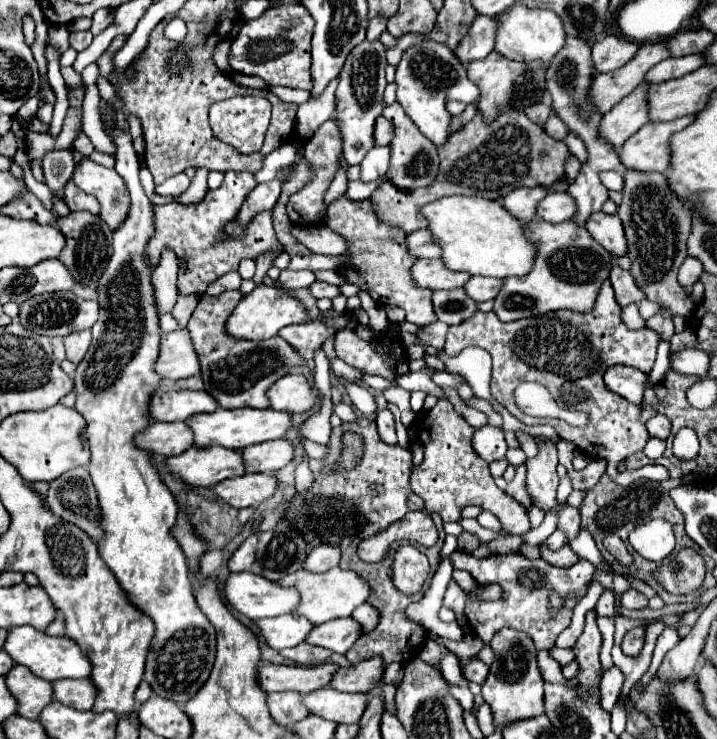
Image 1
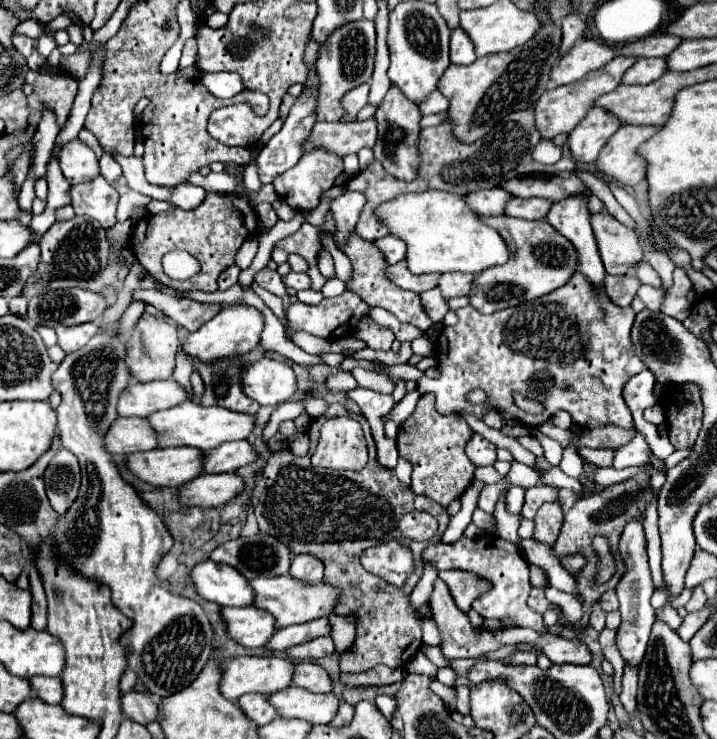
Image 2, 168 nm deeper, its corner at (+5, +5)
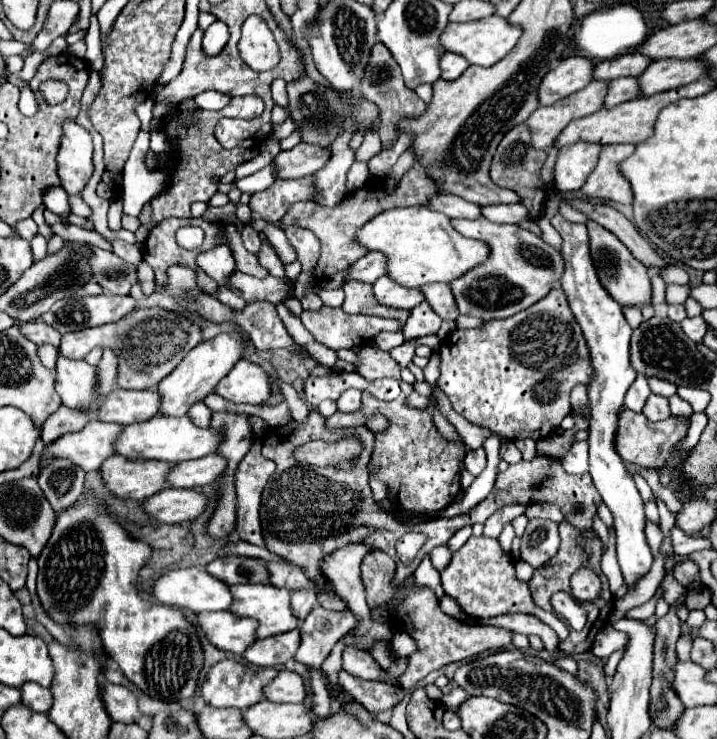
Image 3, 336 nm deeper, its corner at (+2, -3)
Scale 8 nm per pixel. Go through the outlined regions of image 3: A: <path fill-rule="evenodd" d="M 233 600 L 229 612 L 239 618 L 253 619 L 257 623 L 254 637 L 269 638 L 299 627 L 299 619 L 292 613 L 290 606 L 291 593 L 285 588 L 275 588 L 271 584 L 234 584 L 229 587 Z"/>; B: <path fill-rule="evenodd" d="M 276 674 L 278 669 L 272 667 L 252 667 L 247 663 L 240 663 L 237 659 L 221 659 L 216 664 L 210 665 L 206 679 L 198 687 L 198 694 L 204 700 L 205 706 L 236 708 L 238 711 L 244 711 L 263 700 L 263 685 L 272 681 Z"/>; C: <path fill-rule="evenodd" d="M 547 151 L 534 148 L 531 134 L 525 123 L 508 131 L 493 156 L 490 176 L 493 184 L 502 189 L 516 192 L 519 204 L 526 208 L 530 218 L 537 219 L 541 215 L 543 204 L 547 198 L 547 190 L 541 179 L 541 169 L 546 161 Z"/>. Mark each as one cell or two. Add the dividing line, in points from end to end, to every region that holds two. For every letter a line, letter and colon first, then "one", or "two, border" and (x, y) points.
A: one
B: one
C: one

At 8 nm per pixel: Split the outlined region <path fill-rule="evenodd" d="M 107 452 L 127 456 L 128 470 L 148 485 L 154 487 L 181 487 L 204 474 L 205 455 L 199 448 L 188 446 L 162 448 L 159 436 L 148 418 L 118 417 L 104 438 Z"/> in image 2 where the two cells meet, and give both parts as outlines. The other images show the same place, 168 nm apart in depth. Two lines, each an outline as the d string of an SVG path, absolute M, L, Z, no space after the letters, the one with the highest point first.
M118 417L105 435L104 446L112 455L127 457L160 447L156 430L142 417Z
M159 447L126 459L128 470L154 487L181 487L204 474L205 455L199 448Z

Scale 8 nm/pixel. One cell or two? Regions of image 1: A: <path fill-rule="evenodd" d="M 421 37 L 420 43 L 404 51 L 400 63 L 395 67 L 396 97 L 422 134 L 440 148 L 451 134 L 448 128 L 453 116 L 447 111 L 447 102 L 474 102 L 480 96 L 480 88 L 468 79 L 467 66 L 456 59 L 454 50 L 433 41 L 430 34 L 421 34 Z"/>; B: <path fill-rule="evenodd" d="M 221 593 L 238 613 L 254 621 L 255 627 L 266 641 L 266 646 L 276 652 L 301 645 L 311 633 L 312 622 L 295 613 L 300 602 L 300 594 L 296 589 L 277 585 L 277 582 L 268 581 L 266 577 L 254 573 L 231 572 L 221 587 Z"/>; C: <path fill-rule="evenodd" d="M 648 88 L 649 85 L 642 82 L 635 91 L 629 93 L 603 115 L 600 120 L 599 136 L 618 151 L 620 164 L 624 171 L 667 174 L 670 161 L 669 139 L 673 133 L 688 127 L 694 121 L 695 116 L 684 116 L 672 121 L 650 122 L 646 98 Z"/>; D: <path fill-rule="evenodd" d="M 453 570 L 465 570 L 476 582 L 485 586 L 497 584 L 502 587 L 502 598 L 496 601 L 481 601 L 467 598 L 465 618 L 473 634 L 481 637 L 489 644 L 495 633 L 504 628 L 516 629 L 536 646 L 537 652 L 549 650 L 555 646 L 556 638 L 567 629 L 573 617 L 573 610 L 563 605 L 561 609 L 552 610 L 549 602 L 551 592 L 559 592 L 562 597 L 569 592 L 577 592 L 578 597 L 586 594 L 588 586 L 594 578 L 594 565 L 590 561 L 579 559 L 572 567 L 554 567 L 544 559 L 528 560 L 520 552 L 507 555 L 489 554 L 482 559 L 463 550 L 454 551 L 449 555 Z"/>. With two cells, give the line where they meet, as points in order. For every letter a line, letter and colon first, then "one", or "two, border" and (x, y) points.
A: one
B: two, border (294, 612), (273, 616), (252, 619)
C: two, border (649, 122), (646, 122), (636, 130), (620, 146), (619, 150)
D: one

